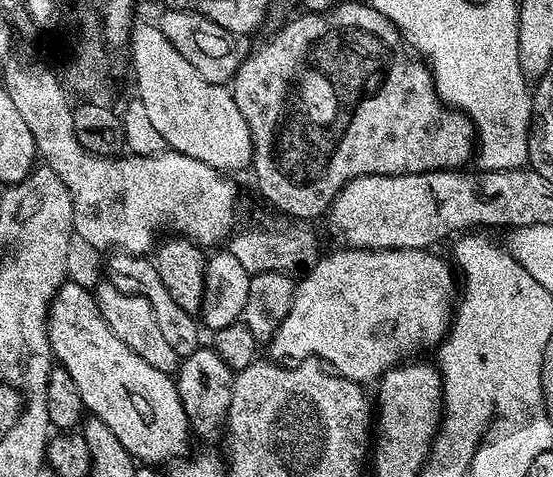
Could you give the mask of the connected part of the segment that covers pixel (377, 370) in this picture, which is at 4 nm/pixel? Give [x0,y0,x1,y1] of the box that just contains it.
[268,249,459,383]

